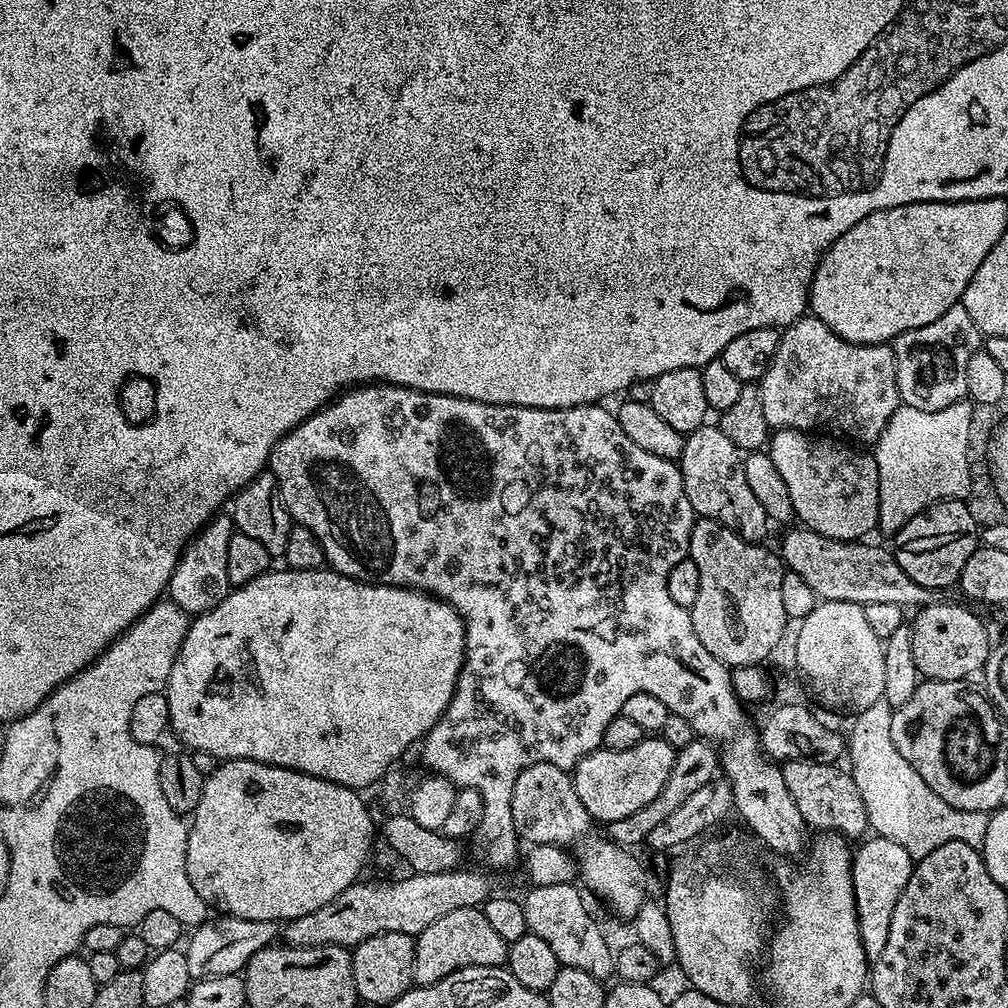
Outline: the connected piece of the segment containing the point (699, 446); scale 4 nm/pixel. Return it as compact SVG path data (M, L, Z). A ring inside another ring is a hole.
M708 422L703 428L687 433L678 467L686 486L686 498L690 498L690 506L697 517L718 520L744 540L760 542L765 539L763 536L770 527L766 510L762 510L762 502L754 498L754 490L750 490L746 482L740 448L722 434L719 426Z

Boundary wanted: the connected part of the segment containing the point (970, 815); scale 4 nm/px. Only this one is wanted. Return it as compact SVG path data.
M885 700L874 702L874 706L855 713L852 733L847 733L846 736L846 756L847 759L852 759L850 771L858 786L858 794L862 794L862 802L866 806L869 829L875 835L890 838L890 842L898 842L898 846L903 846L913 861L930 854L930 850L938 850L938 846L946 846L946 842L951 840L966 842L966 846L977 850L983 849L988 816L974 810L958 810L950 806L950 802L942 802L942 798L938 798L938 794L934 794L934 790L922 782L922 774L918 774L918 770L914 770L914 766L910 766L910 762L898 754L898 746L894 746L894 738L890 738L893 711Z

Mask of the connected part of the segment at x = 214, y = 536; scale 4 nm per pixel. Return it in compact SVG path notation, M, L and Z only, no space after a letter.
M217 513L189 541L180 555L178 566L168 583L167 593L173 604L190 616L208 612L225 600L232 589L227 573L227 547L235 531L231 515Z

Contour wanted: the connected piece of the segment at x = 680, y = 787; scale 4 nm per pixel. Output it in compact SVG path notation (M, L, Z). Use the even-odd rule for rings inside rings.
M695 738L688 746L682 746L676 753L670 778L666 778L666 786L662 786L658 798L654 798L654 802L646 802L642 810L636 810L634 814L626 814L626 818L611 821L607 825L607 838L629 850L635 849L635 844L643 845L647 841L650 830L654 830L654 826L666 822L666 818L670 818L670 814L674 814L674 810L678 810L678 806L682 806L682 802L690 798L690 794L695 794L701 786L706 786L706 782L717 779L720 767L717 749L709 741Z

